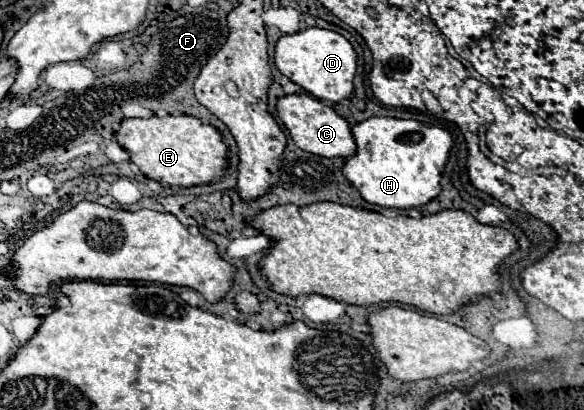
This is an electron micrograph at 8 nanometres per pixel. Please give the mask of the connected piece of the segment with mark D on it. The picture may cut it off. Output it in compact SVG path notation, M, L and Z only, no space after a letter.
M308 28L290 36L282 36L276 44L274 54L276 68L294 84L302 86L308 94L326 102L340 102L354 94L356 74L356 52L352 44L338 32Z

